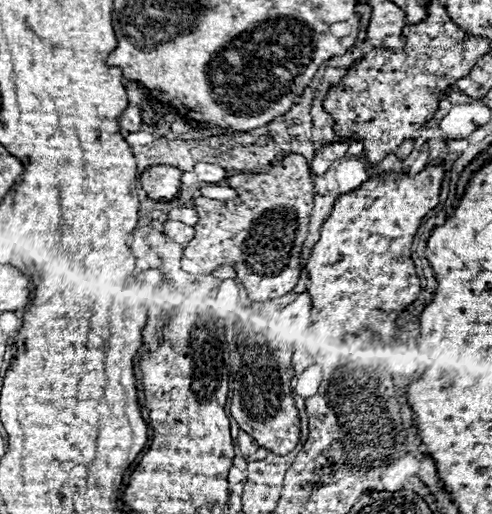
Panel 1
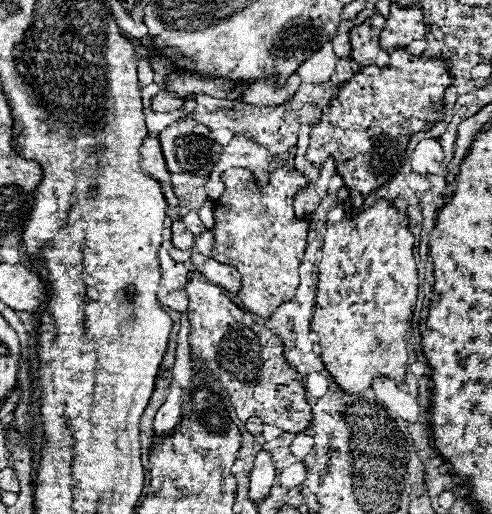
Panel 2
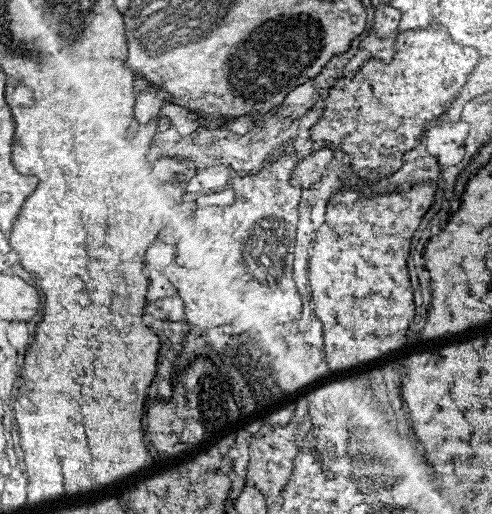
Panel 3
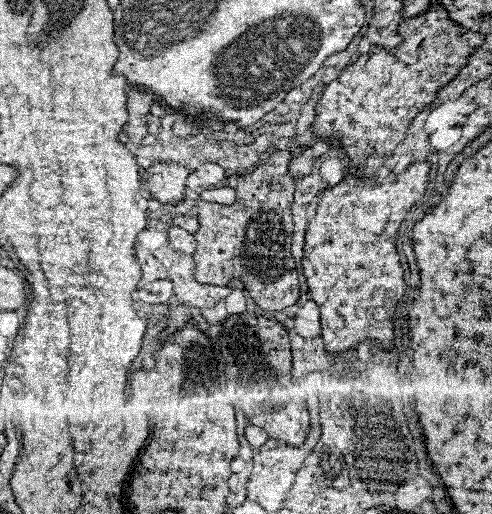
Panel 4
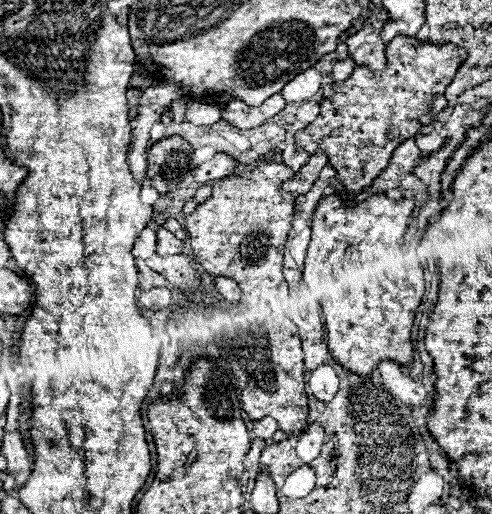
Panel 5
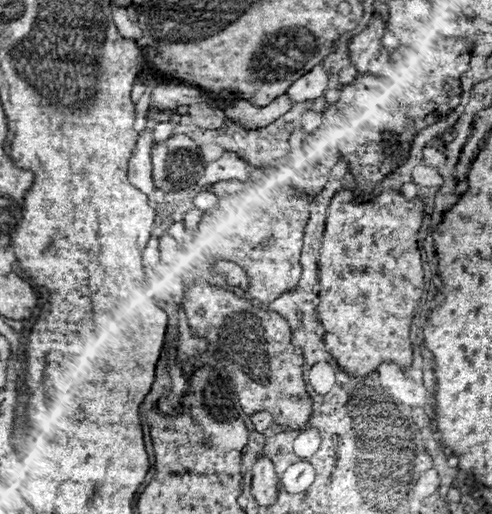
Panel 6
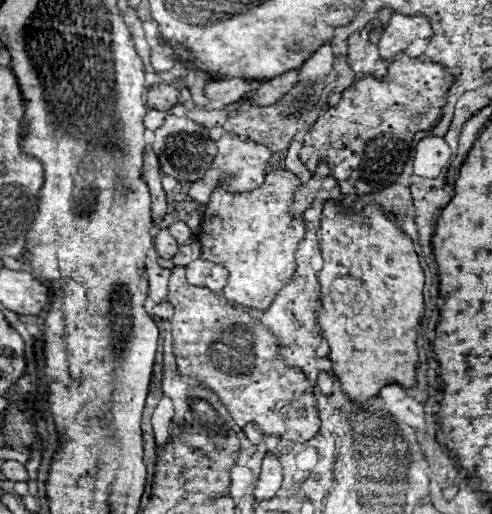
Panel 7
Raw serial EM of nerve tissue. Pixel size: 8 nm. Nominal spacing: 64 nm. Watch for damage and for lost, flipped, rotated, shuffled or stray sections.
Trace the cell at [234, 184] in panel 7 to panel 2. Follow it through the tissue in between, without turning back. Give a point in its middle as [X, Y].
[242, 153]

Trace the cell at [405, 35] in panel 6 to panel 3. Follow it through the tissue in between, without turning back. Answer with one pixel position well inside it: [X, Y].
[415, 4]

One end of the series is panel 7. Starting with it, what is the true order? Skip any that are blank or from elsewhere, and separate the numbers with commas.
7, 2, 6, 5, 3, 4, 1

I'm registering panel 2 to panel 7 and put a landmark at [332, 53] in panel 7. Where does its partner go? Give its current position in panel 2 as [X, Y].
[335, 44]

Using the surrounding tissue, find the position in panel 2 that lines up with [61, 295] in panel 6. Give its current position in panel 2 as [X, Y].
[68, 284]

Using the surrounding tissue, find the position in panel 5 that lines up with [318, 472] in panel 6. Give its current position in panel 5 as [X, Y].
[321, 476]

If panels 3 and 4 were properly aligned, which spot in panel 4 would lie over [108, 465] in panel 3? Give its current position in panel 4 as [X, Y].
[103, 433]

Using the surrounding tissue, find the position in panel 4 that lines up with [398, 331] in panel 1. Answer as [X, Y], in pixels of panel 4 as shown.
[391, 329]

